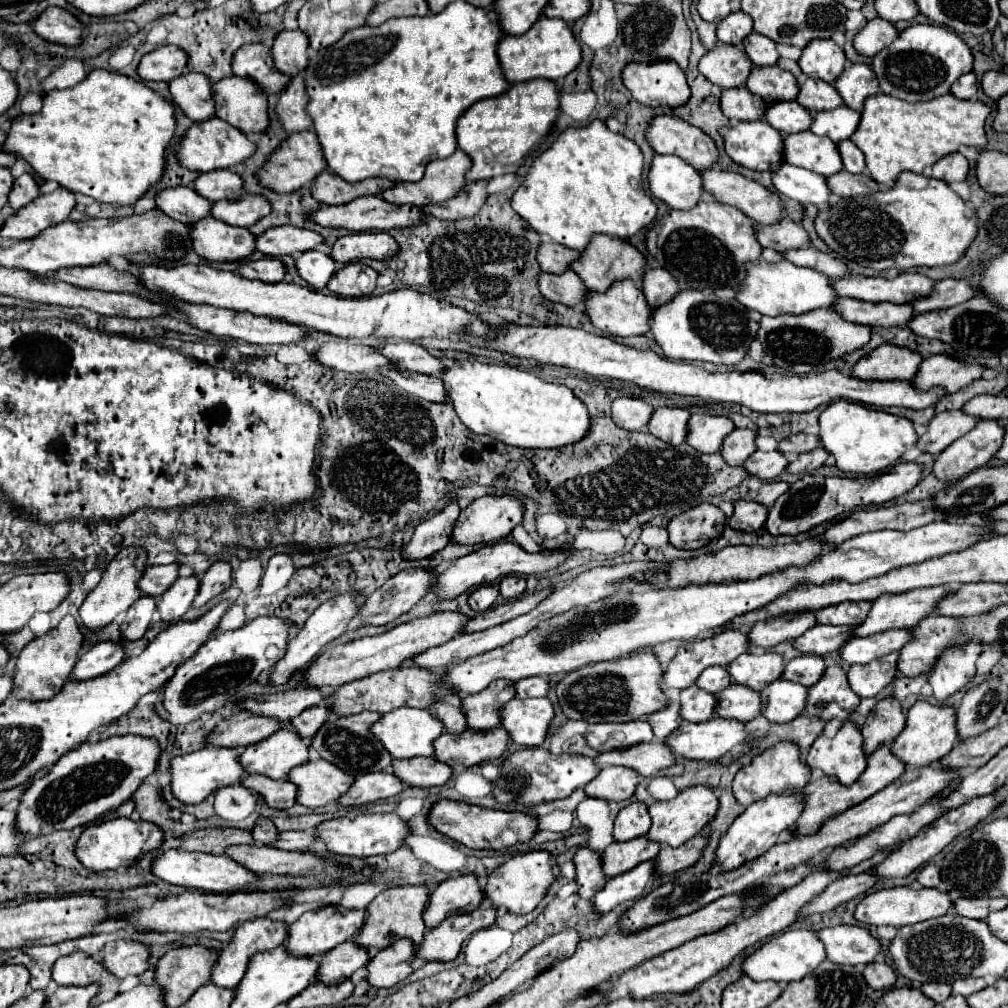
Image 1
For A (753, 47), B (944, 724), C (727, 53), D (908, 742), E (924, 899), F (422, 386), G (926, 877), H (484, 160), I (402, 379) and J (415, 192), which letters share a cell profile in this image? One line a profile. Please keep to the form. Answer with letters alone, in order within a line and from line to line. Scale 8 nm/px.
A
B D
C
E
F I
G
H
J

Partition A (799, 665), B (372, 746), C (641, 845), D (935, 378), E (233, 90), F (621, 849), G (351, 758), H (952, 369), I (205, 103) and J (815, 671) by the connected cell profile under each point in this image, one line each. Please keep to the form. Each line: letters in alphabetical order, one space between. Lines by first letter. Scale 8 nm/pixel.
A J
B G
C F
D H
E
I

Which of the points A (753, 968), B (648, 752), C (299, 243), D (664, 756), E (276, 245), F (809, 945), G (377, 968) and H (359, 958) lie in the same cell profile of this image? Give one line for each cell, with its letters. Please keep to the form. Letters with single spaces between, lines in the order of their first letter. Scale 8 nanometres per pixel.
A F
B D
C E
G
H

